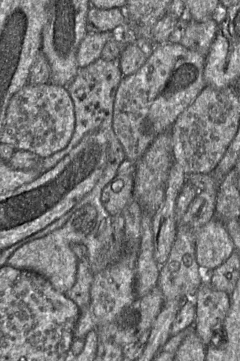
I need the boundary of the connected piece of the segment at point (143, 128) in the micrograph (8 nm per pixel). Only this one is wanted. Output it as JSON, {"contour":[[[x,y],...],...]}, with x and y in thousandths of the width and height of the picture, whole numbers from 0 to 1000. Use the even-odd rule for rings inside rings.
{"contour":[[[746,119],[646,125],[621,139],[604,175],[554,205],[513,211],[475,277],[471,357],[513,407],[529,443],[571,449],[638,388],[671,368],[704,360],[738,324],[808,280],[863,235],[850,211],[858,158],[792,139]]]}

